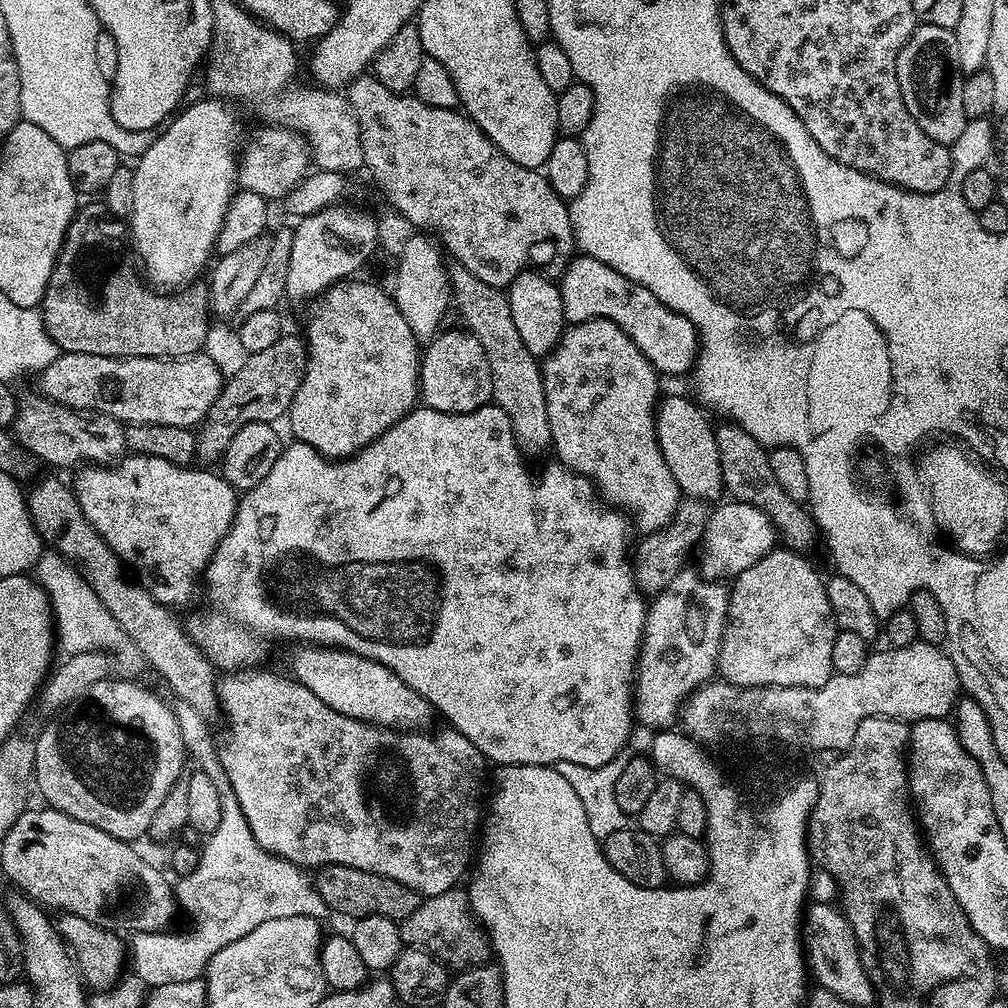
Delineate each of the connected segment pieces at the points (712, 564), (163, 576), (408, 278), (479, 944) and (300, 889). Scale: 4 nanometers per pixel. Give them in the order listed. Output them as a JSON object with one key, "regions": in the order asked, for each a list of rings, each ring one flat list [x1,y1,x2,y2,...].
{"regions":[[[741,500,724,503,717,503,709,511,704,537,698,545,700,575,717,582,723,581,723,576,735,578,750,570,754,562,770,554,778,544,776,528,770,522,770,518,762,510,758,510,758,506,744,504]],[[128,454,111,466,84,466,75,473,76,501,82,514,86,514,88,524,98,530,100,537,116,551,125,565,131,568,132,564,131,571,146,591,159,604,172,610,177,610,195,598,196,587,199,584,201,587,208,560,221,538,230,530,236,516,236,489,226,483,223,475,216,473,215,476,212,470,196,467,166,462,166,458]],[[424,234,412,235,416,236,410,237,400,248,400,261,396,264,394,299,398,310,402,310,402,318,406,318,406,326,410,326,417,341,428,342,441,331,440,323,443,322,448,308,450,312,450,272,447,267,444,269,445,257,435,239,427,240,424,237,427,235]],[[457,886,437,896,421,899,410,918,399,921,405,945,421,948,452,970,479,968,493,959,494,953,485,929,472,912,467,891]],[[177,699,174,704,174,711,176,714,176,722,178,724,178,730,182,734,182,742,186,749,187,755,196,759,195,767,201,772,205,772,210,778,210,782,214,782,214,790,218,790,218,798,220,799,220,805,222,806,222,818,218,822,218,826,211,832,211,834,203,841,202,847,199,849,200,861,198,866,194,866,194,870,190,870,190,874,179,877,175,881,174,891,176,894,177,905,181,909,184,908,192,915,192,920,196,923,196,928,192,928,189,932,172,932,173,930,161,930,158,932,138,932,135,933,130,940,130,968,134,973,137,980,141,984,147,986,149,989,157,988,158,986,166,986,170,982,190,982,191,980,201,979,207,973,208,963,210,958,214,954,218,954,218,950,222,950,222,946,230,946,230,942,238,942,238,938,242,938,246,934,250,934,250,930,255,930,257,926,262,926,262,922,270,922,274,918,296,918,298,916,309,916,315,920,323,921,324,915,329,915,330,909,326,906,326,902,322,898,322,894,318,894,313,877,309,875,305,869,301,868,298,864,292,864,288,860,283,860,280,856,267,852,259,842,254,838,254,834,250,830,250,822,246,822,246,814,242,814,242,806,238,806,238,798,234,794,234,786,230,786,230,778,226,778,226,770,222,770,222,762,218,755,218,744,214,739,212,740,212,732,210,729,209,721,202,718,202,714,198,714,198,710,194,710,194,706,190,706,190,702]]]}

